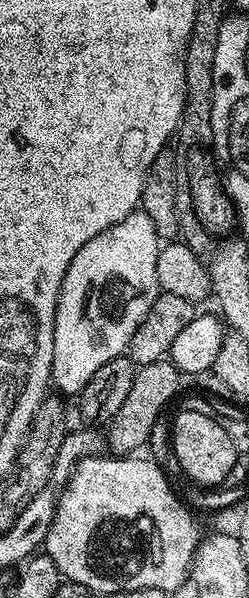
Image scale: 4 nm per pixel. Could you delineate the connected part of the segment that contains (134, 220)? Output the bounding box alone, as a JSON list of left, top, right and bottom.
[51,211,161,395]

